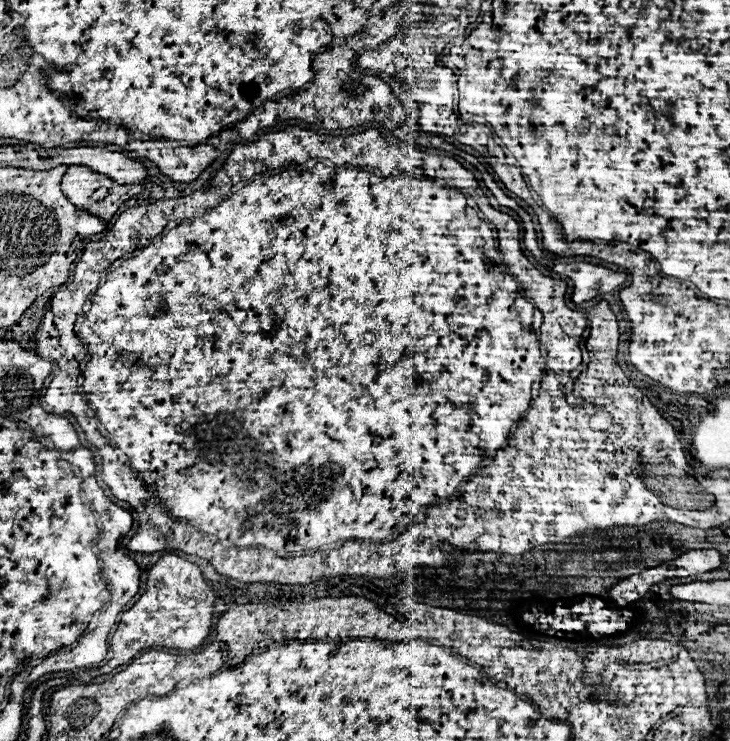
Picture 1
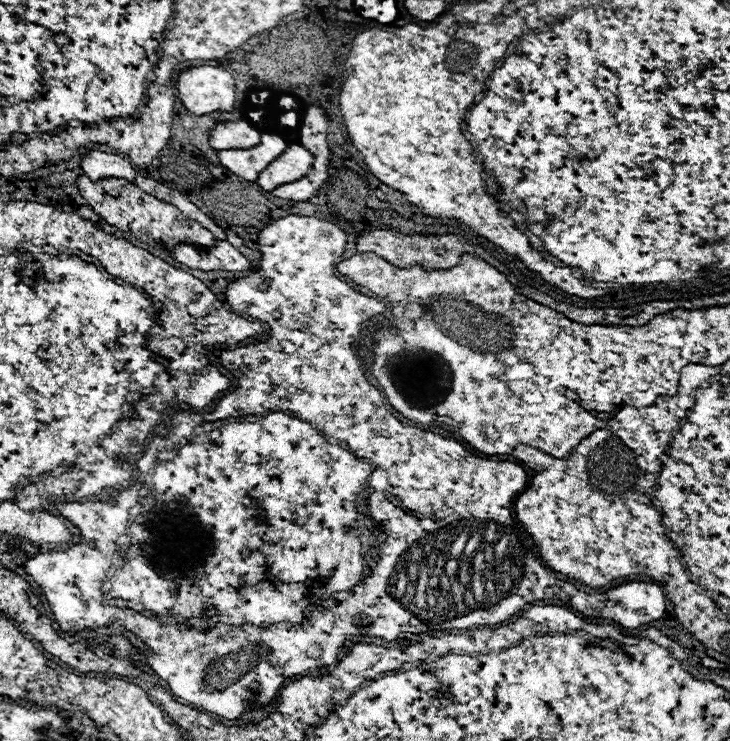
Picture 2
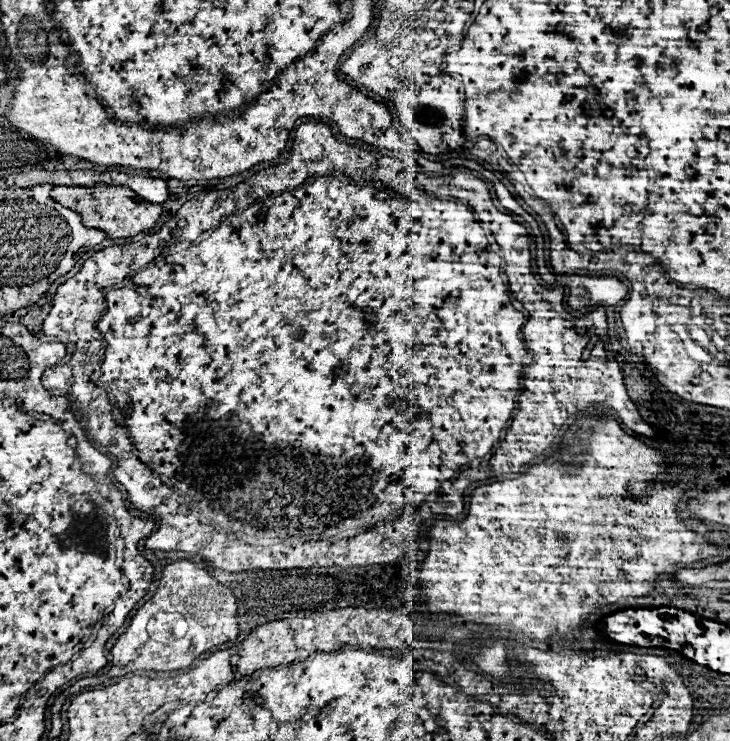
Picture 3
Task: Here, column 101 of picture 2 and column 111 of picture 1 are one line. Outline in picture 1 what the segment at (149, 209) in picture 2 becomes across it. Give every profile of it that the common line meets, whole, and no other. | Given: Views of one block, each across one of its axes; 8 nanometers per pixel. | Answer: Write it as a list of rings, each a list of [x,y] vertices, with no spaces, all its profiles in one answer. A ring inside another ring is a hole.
[[[68,166],[62,178],[62,192],[74,206],[108,220],[122,202],[142,192],[142,184],[118,184],[84,166]]]

